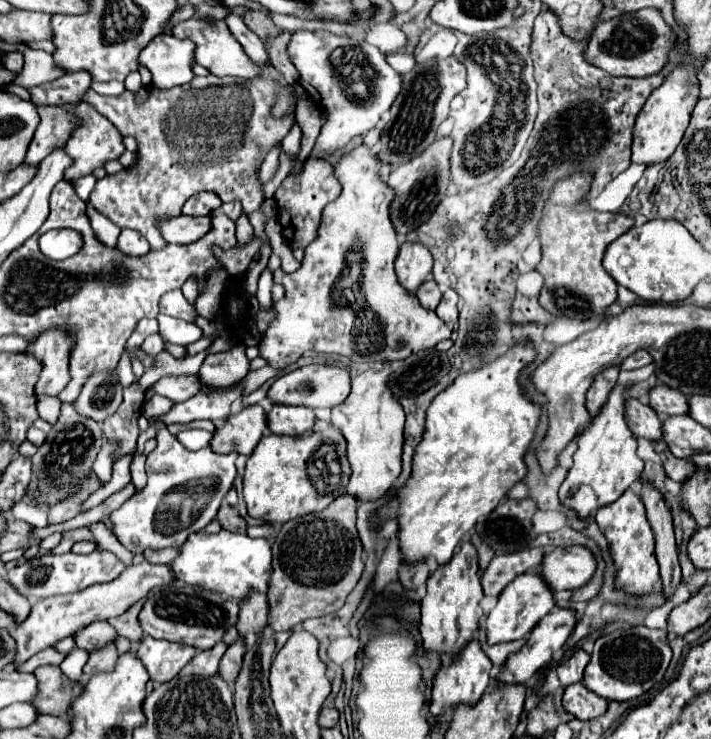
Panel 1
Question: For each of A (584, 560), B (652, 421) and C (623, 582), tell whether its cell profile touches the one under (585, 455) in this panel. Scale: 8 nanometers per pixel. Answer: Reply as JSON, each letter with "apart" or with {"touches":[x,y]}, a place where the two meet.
{"A":"apart","B":{"touches":[628,421]},"C":{"touches":[614,500]}}

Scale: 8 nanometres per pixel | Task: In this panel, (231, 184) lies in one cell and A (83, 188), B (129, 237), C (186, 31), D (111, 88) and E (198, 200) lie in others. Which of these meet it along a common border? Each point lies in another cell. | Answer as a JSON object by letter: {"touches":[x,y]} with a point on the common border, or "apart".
{"A":{"touches":[92,190]},"B":{"touches":[140,233]},"C":{"touches":[233,76]},"D":{"touches":[106,95]},"E":{"touches":[200,192]}}

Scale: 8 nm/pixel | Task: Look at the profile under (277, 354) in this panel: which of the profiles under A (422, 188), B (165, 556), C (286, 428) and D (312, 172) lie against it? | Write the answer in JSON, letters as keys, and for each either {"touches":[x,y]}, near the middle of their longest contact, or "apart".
{"A":{"touches":[389,207]},"B":"apart","C":"apart","D":{"touches":[327,204]}}

